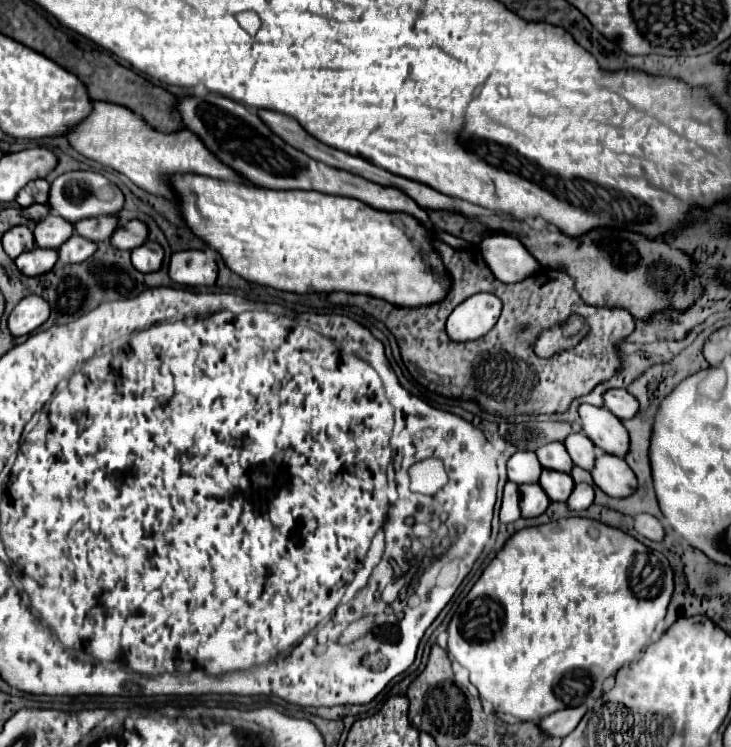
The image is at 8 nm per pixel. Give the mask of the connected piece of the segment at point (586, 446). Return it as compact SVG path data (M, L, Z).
M581 432L579 434L569 434L563 440L563 444L565 444L571 460L577 466L581 466L585 470L591 470L591 462L595 460L597 448L595 448L595 444L591 444L591 440L587 440L587 436L583 436Z

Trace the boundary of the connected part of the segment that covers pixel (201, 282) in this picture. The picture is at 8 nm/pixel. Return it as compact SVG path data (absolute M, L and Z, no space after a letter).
M185 250L171 256L169 278L181 286L213 286L217 280L217 262L211 252Z

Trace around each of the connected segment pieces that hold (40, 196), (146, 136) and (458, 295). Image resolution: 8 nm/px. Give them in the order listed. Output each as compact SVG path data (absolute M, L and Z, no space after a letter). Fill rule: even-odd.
M33 180L17 194L17 204L21 208L27 208L31 204L47 204L47 196L49 196L49 182Z
M95 102L95 112L91 112L91 116L87 116L87 120L83 120L83 124L79 124L79 128L71 132L71 138L67 140L85 158L117 170L139 188L165 198L173 198L171 188L163 182L165 174L195 172L219 180L245 182L239 180L239 176L231 176L231 172L227 172L227 168L223 168L219 160L215 160L215 156L207 152L203 142L187 128L175 134L161 134L153 130L149 124L145 124L143 118L117 104Z
M431 238L431 244L451 276L449 294L441 302L419 308L395 308L385 300L363 294L335 292L323 296L331 304L357 306L383 322L397 338L403 362L411 376L425 388L447 398L471 398L489 414L553 414L567 410L571 400L589 394L595 384L615 374L619 368L615 346L635 328L633 316L625 308L597 308L585 304L575 292L573 280L565 272L549 268L543 268L517 284L503 284L495 280L479 252L467 250L467 254L457 254L457 250L437 238ZM477 292L491 292L501 298L503 312L491 332L483 338L453 342L445 332L445 320L457 304ZM571 314L579 314L587 320L589 334L571 350L561 350L551 358L537 358L533 354L535 336L557 322L565 322Z

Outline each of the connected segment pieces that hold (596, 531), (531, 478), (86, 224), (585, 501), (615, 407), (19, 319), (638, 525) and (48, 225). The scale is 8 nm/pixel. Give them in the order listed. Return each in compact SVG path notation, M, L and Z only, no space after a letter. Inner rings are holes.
M563 518L563 520L551 522L551 524L523 528L505 542L505 546L497 552L497 556L491 560L491 564L483 570L481 578L475 582L475 586L469 590L469 594L461 600L461 604L447 628L447 632L449 632L447 654L469 670L469 680L477 688L479 697L489 700L497 712L511 714L519 722L531 722L531 720L541 722L545 716L549 716L557 710L585 704L591 692L593 692L593 702L595 702L601 696L603 682L609 676L613 676L621 666L633 662L633 658L647 648L657 622L661 622L667 614L671 594L673 594L673 572L671 572L667 558L661 552L643 546L639 540L631 538L629 534L625 534L617 528L597 524L595 520L589 520L589 518Z
M529 450L515 452L507 460L507 476L515 484L535 484L539 480L541 470L543 468L539 460L535 460L535 452L529 452Z
M99 216L91 220L79 220L75 224L75 232L91 242L105 242L109 240L111 232L117 228L117 218L115 216Z
M577 484L567 500L567 508L571 512L583 512L593 504L593 488L589 484Z
M607 390L603 394L603 406L613 412L619 420L635 416L639 404L627 390Z
M25 296L9 314L7 328L13 336L31 334L49 318L49 312L49 304L41 296Z
M651 514L635 516L635 530L649 540L661 540L663 538L663 526Z
M47 216L45 220L37 222L33 236L35 244L39 248L53 248L57 250L69 236L73 234L73 226L65 220L59 220L59 216Z

